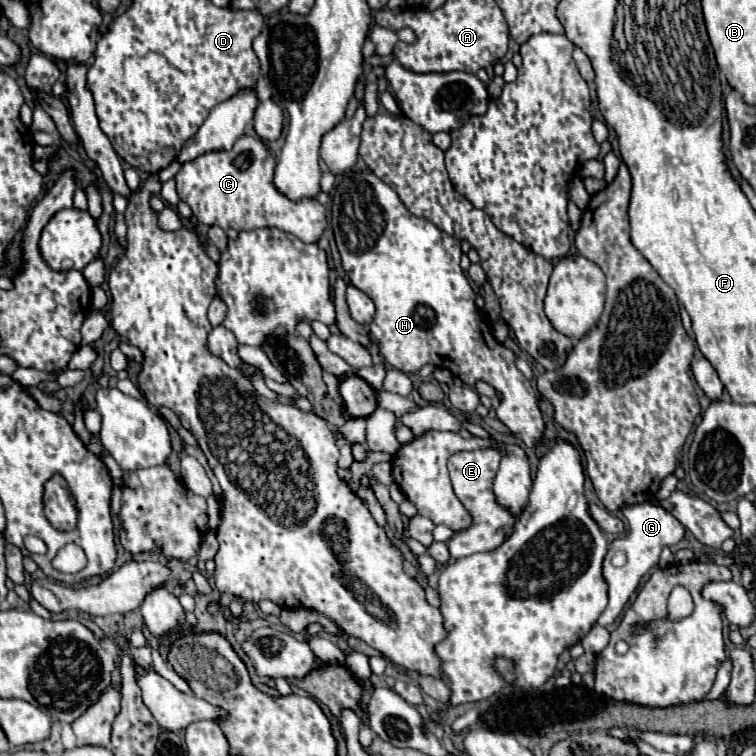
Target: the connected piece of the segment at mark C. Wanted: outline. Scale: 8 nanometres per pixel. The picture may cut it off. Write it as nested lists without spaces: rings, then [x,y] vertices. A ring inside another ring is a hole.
[[[240,137],[230,151],[218,151],[218,153],[206,153],[198,157],[196,161],[184,163],[182,169],[176,175],[176,185],[178,185],[178,197],[190,205],[192,213],[196,219],[204,225],[218,225],[222,229],[236,229],[236,231],[246,231],[246,229],[256,229],[256,227],[278,227],[282,231],[288,231],[302,239],[304,243],[316,243],[318,237],[322,235],[326,227],[326,211],[316,199],[304,199],[304,201],[290,201],[272,183],[272,173],[276,167],[276,159],[272,151],[258,139],[258,137]]]

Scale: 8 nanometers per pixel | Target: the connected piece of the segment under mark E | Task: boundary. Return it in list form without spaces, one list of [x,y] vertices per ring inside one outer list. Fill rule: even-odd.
[[[486,447],[486,449],[476,449],[476,451],[460,451],[460,453],[450,455],[448,459],[447,467],[452,485],[454,485],[454,493],[472,517],[472,525],[464,531],[454,533],[454,537],[448,541],[448,549],[454,559],[462,559],[480,551],[482,553],[494,551],[508,539],[508,533],[512,533],[516,515],[510,509],[502,507],[496,501],[496,495],[492,491],[492,481],[498,471],[498,463],[504,455],[508,455],[508,451],[502,447]]]

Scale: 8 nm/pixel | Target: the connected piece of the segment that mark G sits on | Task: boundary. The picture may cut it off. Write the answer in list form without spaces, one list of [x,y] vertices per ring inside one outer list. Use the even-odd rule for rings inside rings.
[[[646,501],[640,505],[630,505],[624,507],[624,517],[628,519],[628,533],[624,535],[624,541],[614,541],[608,549],[606,561],[604,561],[604,579],[608,583],[608,607],[604,609],[604,613],[598,617],[598,625],[608,627],[614,623],[614,619],[622,613],[624,605],[628,603],[630,595],[638,589],[640,579],[654,567],[658,565],[658,557],[660,551],[664,547],[672,547],[676,543],[680,543],[684,539],[684,525],[680,525],[680,521],[676,521],[676,517],[672,517],[672,513],[668,513],[668,509],[664,509],[658,501]],[[616,553],[626,553],[626,563],[622,567],[612,565],[612,557]]]

